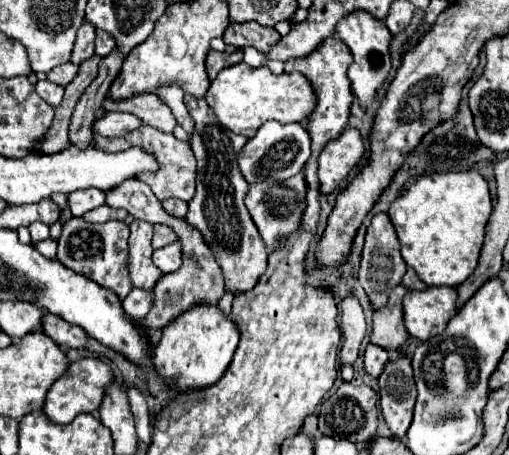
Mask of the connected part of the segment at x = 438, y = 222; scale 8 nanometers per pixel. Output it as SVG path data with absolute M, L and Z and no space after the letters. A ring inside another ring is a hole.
M444 172L420 176L404 194L388 208L388 216L396 228L404 262L416 270L426 286L458 286L476 268L484 242L484 226L492 212L492 198L486 180L478 172Z

